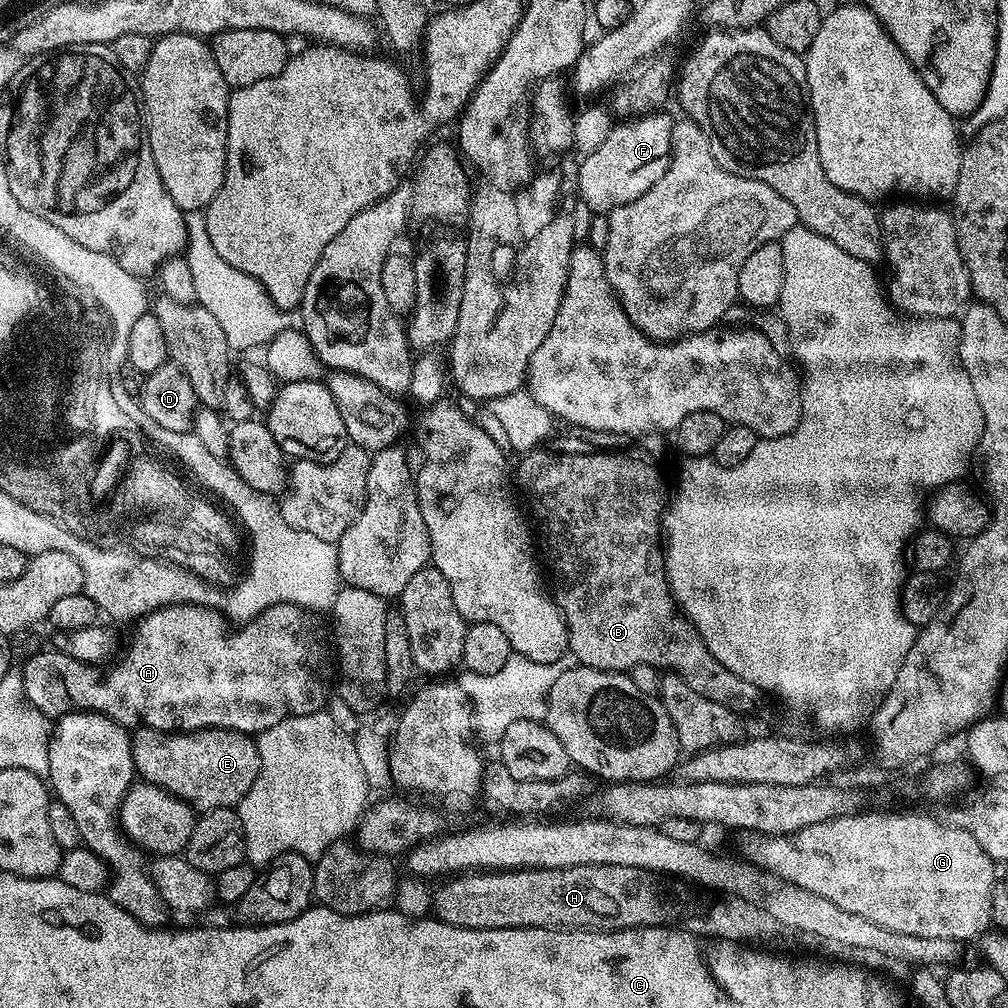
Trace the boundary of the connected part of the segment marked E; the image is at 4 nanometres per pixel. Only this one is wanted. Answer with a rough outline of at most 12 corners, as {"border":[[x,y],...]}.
{"border":[[229,728],[131,733],[132,766],[193,810],[236,808],[260,773]]}

